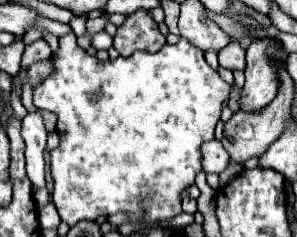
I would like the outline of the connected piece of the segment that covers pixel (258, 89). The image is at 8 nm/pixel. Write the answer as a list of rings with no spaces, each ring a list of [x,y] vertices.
[[[268,39],[266,41],[254,41],[248,49],[246,49],[246,83],[242,87],[240,93],[240,109],[242,111],[250,111],[250,113],[258,113],[260,109],[264,109],[274,97],[276,97],[276,89],[278,89],[278,77],[276,77],[276,69],[274,63],[266,59],[266,47],[268,47]]]

